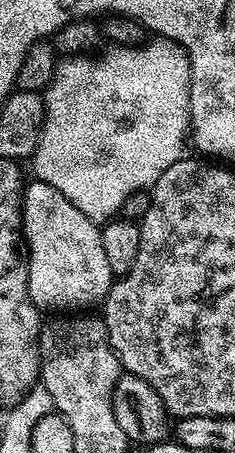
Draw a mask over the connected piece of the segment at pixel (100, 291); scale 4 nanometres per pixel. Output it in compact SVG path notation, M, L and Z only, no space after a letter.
M32 180L30 184L23 190L23 199L21 202L21 237L25 242L25 260L27 263L27 282L29 283L29 295L31 301L41 311L47 309L55 309L51 311L83 311L86 305L98 306L100 302L106 298L107 293L111 289L113 274L109 267L109 259L105 259L105 247L101 247L101 235L99 234L100 226L96 222L91 221L85 215L81 215L81 211L77 211L77 207L73 207L73 203L69 203L69 199L65 199L65 195L61 195L61 191L57 191L57 187L49 187L49 183L44 181Z

